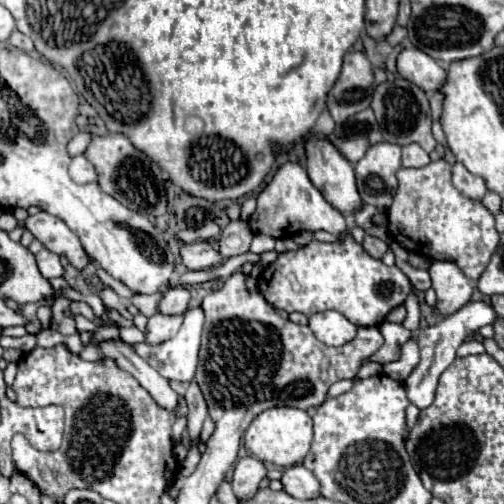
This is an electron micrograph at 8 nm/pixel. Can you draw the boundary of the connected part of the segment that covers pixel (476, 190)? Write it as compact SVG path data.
M459 162L453 166L453 184L457 186L461 194L465 194L467 198L475 198L475 200L481 200L483 194L487 192L485 180L481 176L467 172L467 168L463 168L463 164Z

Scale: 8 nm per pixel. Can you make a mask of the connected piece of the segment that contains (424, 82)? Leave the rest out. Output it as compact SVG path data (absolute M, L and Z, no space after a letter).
M403 48L397 56L397 72L405 78L423 88L427 94L433 94L445 82L447 70L445 66L437 64L431 56L421 52L419 48Z

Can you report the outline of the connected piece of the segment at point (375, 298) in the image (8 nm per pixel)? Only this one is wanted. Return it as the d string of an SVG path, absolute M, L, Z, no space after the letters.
M347 236L343 240L335 240L329 244L319 242L319 240L311 240L307 246L279 254L277 260L273 264L269 264L265 268L265 272L259 276L257 286L259 286L259 292L263 294L263 298L273 308L285 310L289 314L301 312L305 316L313 316L313 314L327 312L327 310L337 310L347 320L351 320L355 326L381 326L385 316L395 306L403 304L407 294L413 290L409 278L395 264L385 266L381 260L373 258L361 244L357 244L353 240L353 236Z

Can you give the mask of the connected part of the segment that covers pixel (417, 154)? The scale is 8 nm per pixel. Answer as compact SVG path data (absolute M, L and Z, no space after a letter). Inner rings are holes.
M407 144L403 146L403 166L405 168L421 168L421 166L427 166L431 160L429 160L429 154L419 148L419 144Z

